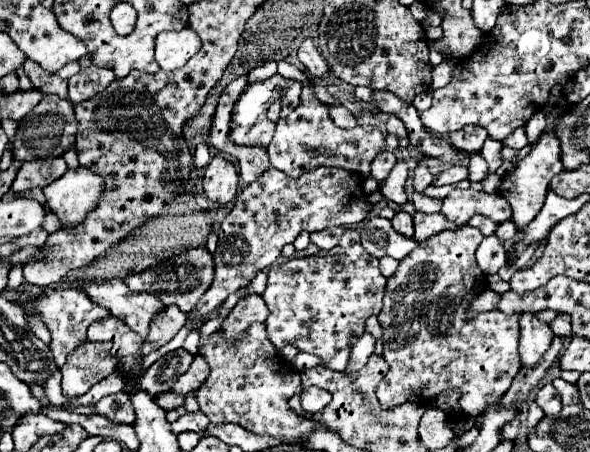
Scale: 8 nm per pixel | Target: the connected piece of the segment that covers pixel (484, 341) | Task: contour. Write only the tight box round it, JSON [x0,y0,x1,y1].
[376,225,522,415]

